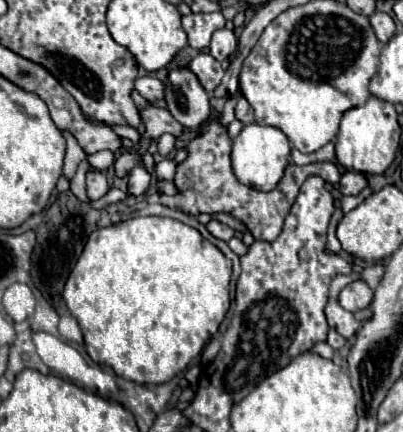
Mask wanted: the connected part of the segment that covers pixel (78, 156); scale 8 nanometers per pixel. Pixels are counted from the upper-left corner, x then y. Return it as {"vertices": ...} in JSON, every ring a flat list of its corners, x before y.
{"vertices":[[65,131,63,135,67,139,67,155,65,155,65,165,63,165,63,175,65,175,65,179,71,179,77,171,77,165,85,159,85,153,71,133]]}

